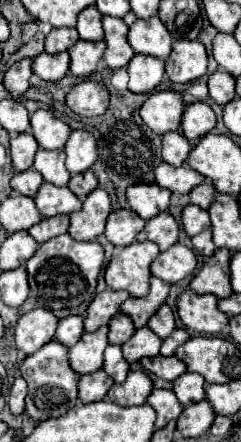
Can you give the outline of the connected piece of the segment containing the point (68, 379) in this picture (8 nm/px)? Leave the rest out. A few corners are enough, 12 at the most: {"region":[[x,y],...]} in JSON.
{"region":[[52,339],[20,365],[26,413],[62,417],[78,403],[80,373]]}

